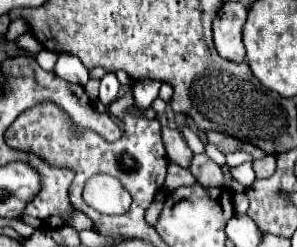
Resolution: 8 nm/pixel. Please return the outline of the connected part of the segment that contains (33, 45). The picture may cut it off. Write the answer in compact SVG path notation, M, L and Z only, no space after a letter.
M31 33L21 35L21 37L17 39L17 43L19 43L23 49L27 49L29 53L33 53L33 55L37 55L37 53L43 49L43 45L39 45L39 41L37 41Z

